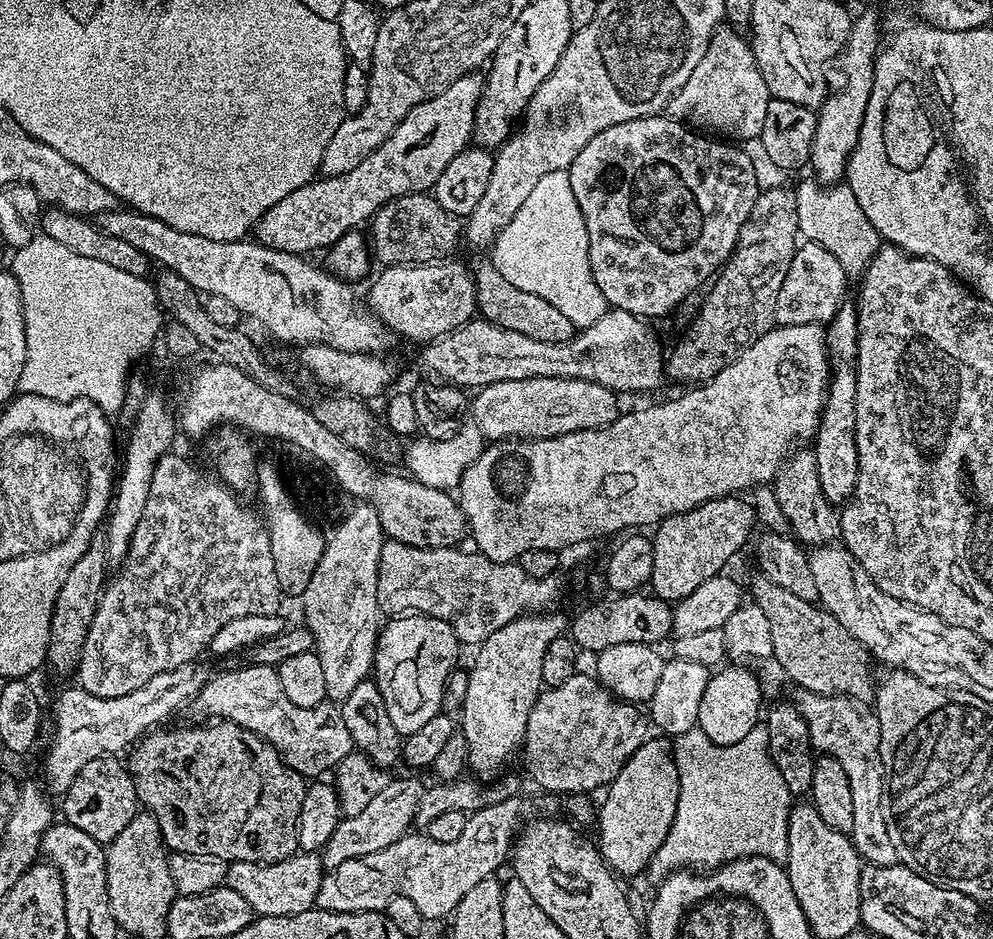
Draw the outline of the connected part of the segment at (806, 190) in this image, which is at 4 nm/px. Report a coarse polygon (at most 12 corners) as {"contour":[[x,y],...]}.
{"contour":[[847,183],[794,191],[800,236],[863,273],[882,247]]}

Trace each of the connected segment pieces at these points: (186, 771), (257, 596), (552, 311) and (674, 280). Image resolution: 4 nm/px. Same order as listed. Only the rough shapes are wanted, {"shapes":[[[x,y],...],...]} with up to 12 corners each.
{"shapes":[[[229,720],[126,756],[165,849],[297,855],[305,777]],[[163,456],[74,676],[122,698],[277,614],[265,525]],[[484,258],[471,265],[479,315],[537,342],[566,342],[572,320],[518,290]],[[667,114],[568,167],[594,282],[672,312],[762,189],[743,147]]]}

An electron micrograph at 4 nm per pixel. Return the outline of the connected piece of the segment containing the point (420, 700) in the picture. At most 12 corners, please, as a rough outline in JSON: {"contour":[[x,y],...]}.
{"contour":[[433,616],[389,619],[372,672],[401,737],[441,715],[461,648]]}

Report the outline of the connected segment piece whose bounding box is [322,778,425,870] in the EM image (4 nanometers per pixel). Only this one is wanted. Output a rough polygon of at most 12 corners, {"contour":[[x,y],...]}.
{"contour":[[389,779],[322,849],[331,870],[409,835],[425,785]]}

